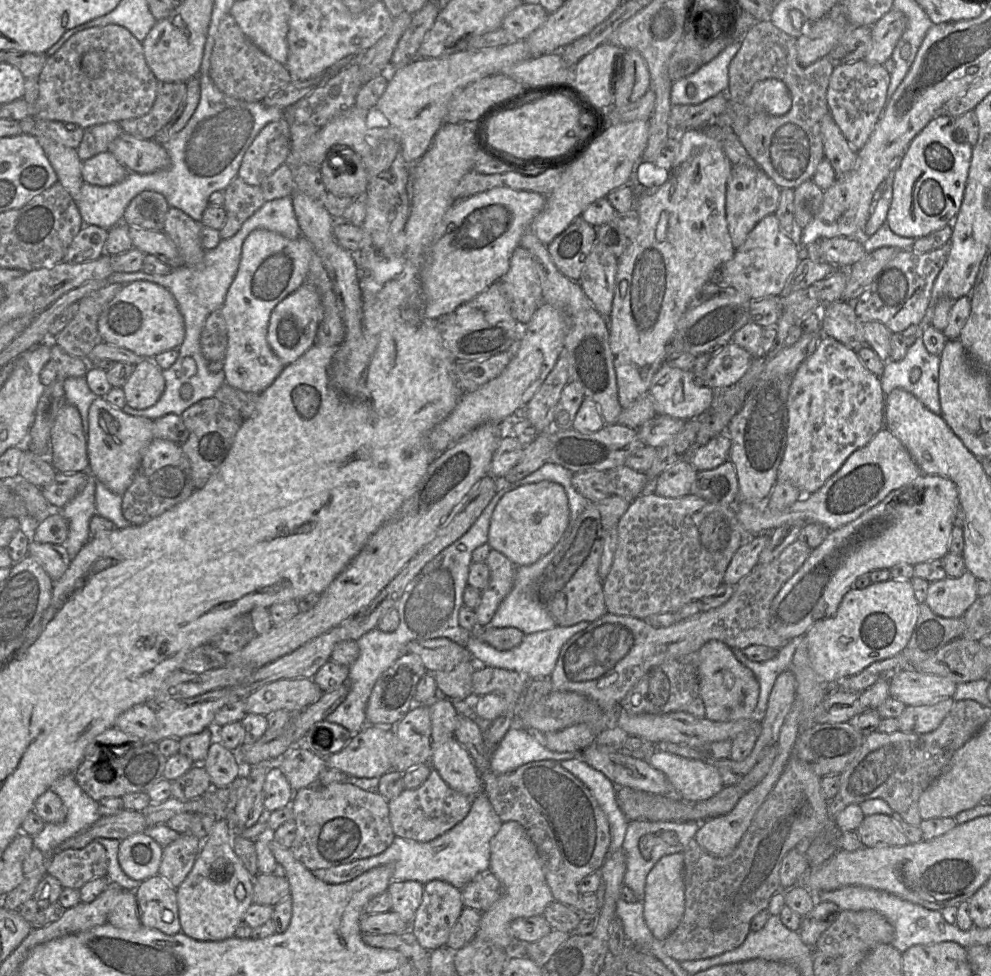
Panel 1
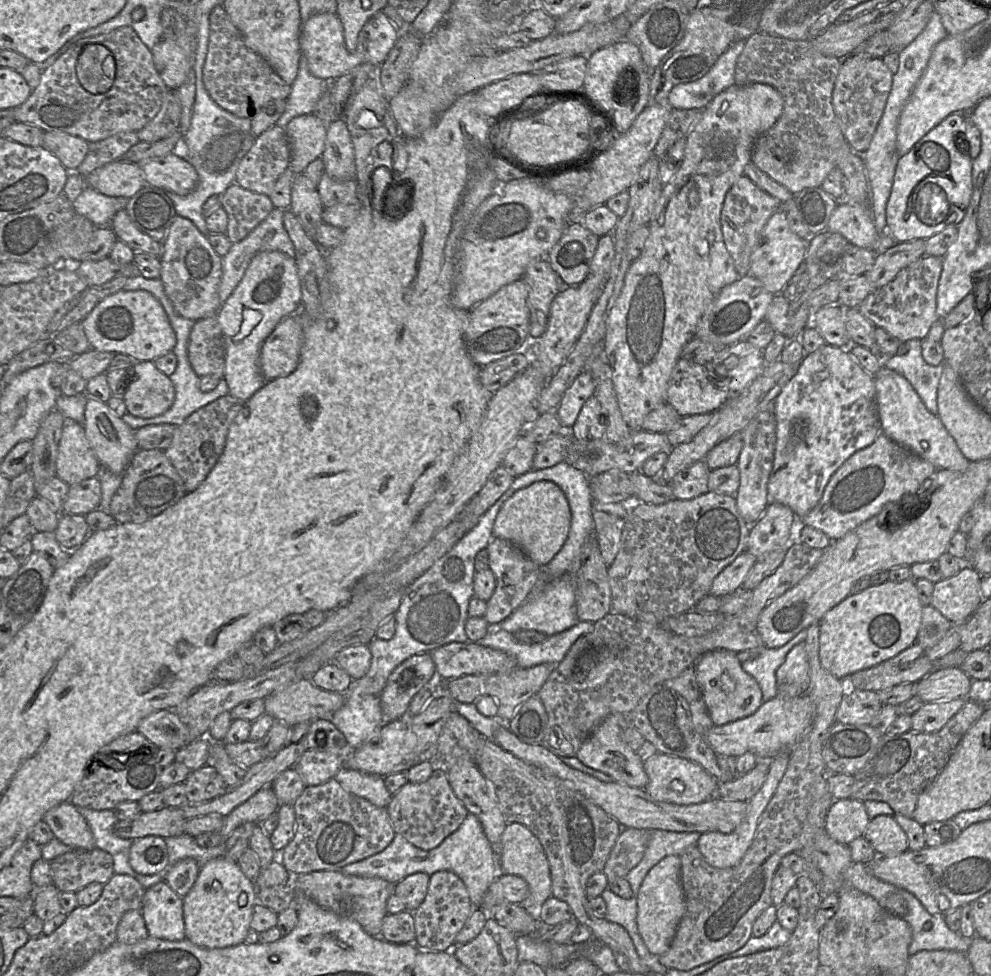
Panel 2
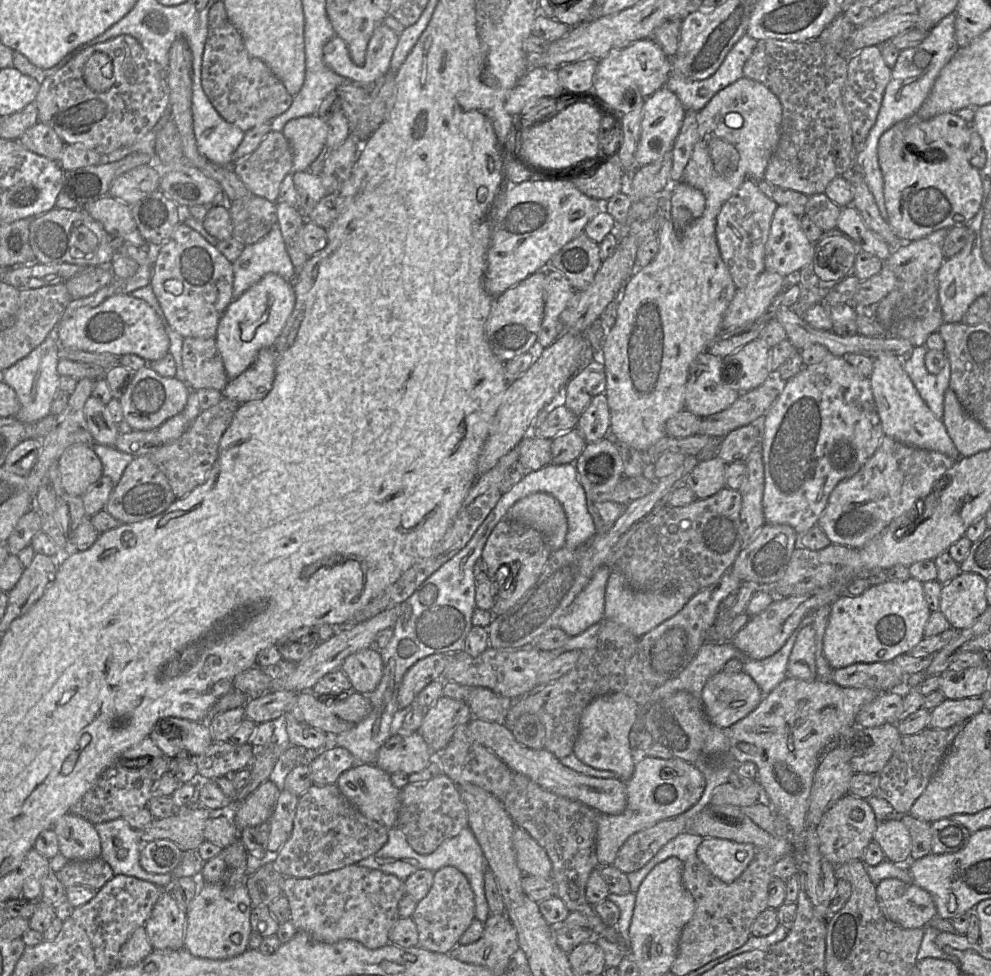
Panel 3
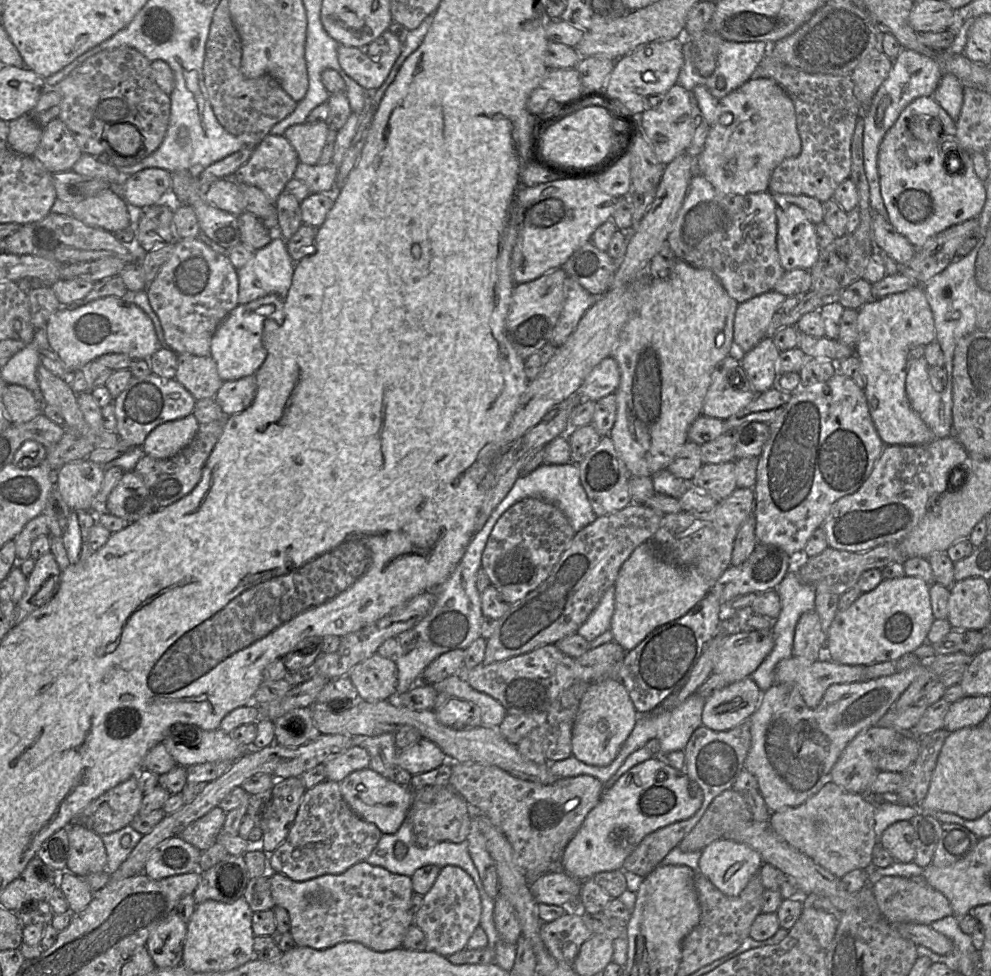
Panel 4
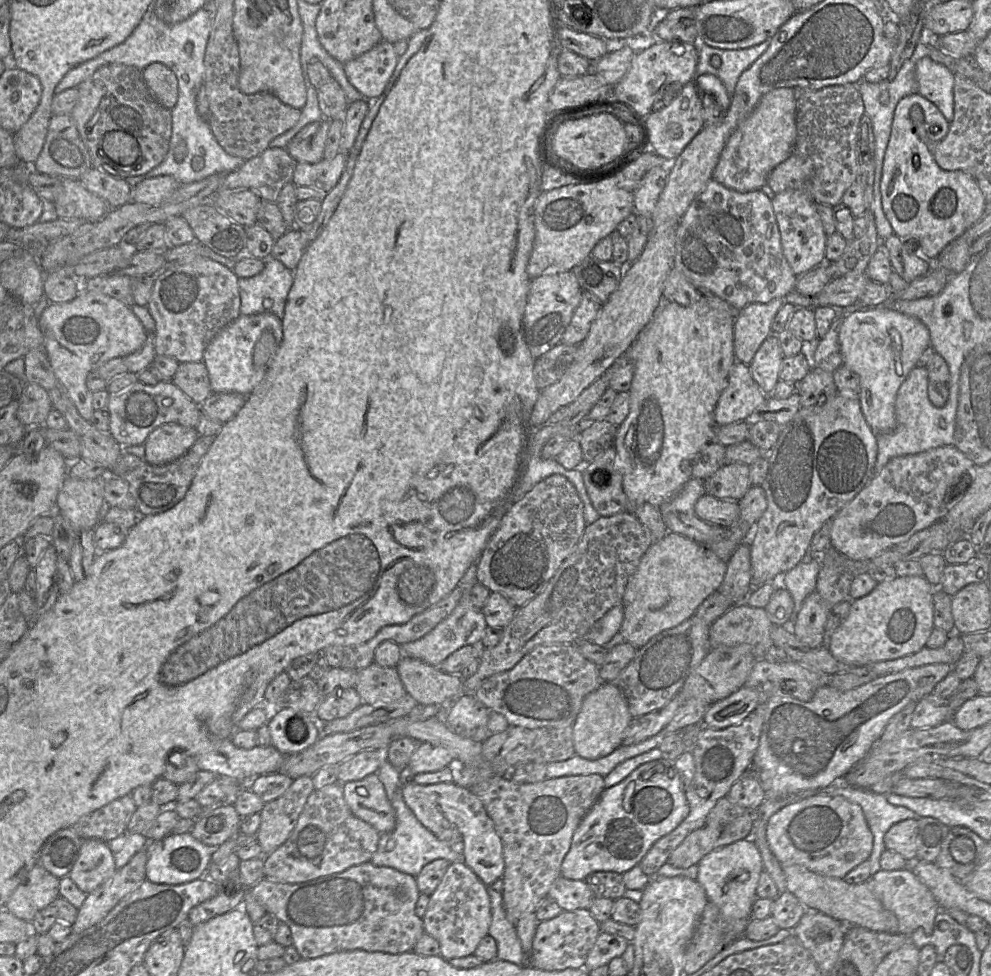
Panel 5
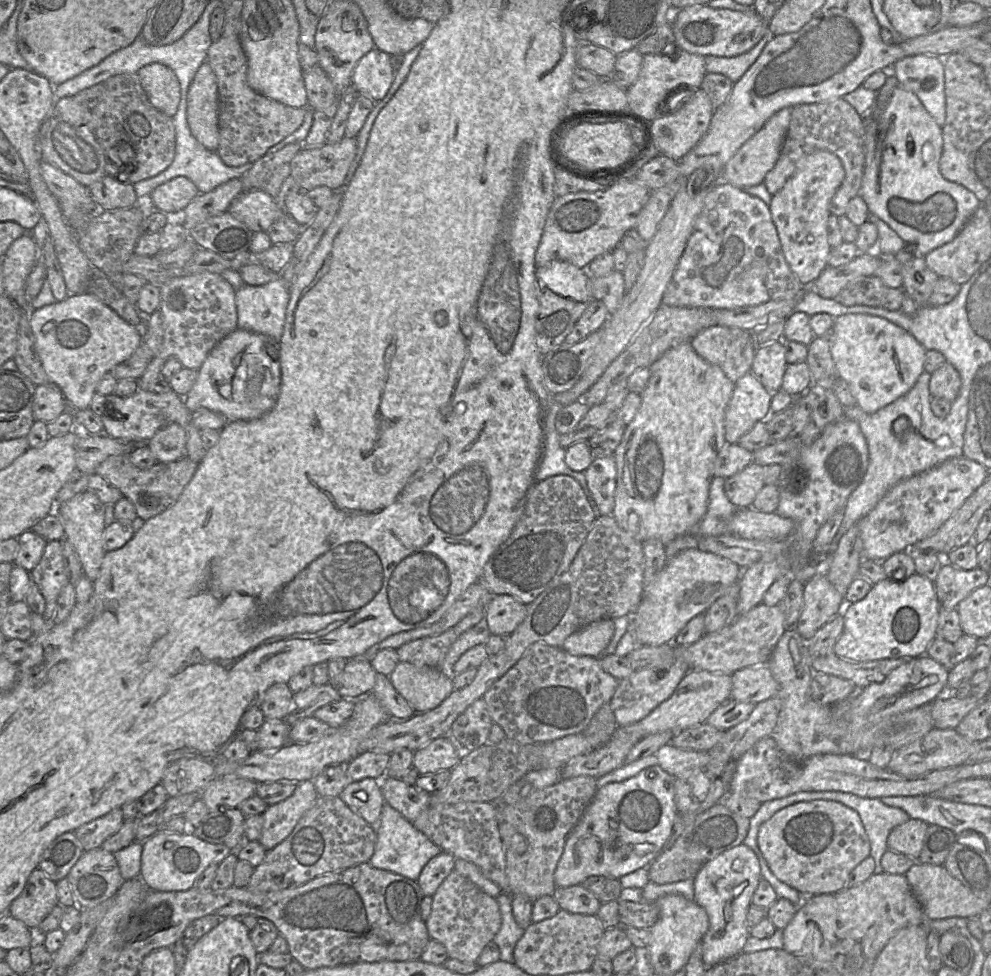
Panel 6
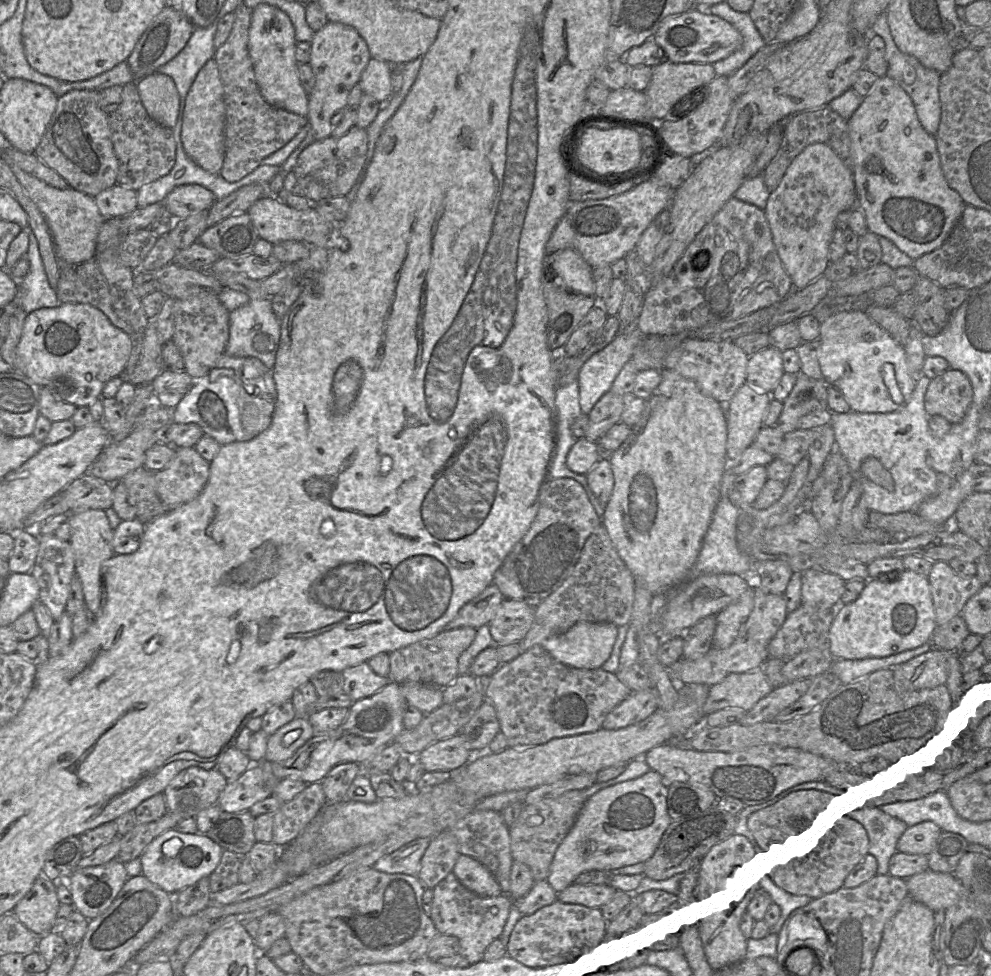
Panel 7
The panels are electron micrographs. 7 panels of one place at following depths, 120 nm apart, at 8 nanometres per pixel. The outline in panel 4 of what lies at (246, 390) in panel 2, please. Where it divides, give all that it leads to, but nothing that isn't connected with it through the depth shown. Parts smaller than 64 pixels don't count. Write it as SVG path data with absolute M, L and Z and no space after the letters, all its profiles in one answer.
M268 294L249 303L239 304L219 325L212 337L211 356L224 382L254 375L263 365L268 354L263 343L264 324L272 318L282 318L282 324L284 322L284 299L277 294Z

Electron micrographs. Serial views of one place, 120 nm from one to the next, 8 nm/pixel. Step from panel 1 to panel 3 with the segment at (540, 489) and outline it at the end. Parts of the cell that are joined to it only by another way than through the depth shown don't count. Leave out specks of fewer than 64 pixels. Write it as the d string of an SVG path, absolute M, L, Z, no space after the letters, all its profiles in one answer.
M537 492L522 498L509 509L506 518L541 532L551 552L565 546L567 515L562 504L548 493Z

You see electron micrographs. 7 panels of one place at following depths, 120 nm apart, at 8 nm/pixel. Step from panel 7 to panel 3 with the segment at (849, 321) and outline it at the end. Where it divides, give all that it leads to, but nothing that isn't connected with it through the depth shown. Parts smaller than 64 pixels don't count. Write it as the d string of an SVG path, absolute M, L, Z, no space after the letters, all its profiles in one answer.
M880 355L873 359L871 390L885 436L916 448L942 453L955 461L961 458L942 420L937 419L921 399L899 357Z

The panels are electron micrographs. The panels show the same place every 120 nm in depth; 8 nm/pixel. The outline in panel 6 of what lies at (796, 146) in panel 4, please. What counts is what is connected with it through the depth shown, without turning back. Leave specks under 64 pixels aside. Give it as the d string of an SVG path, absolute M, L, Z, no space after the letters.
M783 108L772 115L764 126L727 162L722 172L722 181L734 187L745 189L764 181L766 174L777 162L789 128L792 108Z

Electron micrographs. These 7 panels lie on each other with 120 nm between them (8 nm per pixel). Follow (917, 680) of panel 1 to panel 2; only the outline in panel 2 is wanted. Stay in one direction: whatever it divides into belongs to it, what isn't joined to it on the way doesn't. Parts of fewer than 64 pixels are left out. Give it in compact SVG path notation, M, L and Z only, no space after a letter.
M957 666L934 670L916 683L916 696L923 703L966 698L972 679Z

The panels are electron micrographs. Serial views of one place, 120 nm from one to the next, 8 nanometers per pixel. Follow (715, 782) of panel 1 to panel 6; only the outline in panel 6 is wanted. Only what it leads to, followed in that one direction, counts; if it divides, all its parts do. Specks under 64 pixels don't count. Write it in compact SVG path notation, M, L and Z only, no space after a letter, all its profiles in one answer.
M654 765L625 781L609 783L598 789L566 839L563 853L554 872L556 887L579 885L590 876L620 879L637 869L647 868L662 852L675 830L678 812L674 801L674 781L675 777L659 765Z

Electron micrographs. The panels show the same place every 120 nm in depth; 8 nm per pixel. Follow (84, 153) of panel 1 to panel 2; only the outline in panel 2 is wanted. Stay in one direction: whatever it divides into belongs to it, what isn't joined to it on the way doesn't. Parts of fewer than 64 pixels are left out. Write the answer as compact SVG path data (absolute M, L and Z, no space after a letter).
M120 132L97 142L89 142L87 155L77 172L86 178L95 169L122 159L139 142L136 132Z

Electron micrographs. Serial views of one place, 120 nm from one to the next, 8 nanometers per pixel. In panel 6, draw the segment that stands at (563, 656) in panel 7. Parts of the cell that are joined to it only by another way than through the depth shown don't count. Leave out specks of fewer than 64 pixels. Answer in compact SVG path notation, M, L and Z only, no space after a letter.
M612 619L594 621L567 637L562 648L571 655L600 658L614 632Z

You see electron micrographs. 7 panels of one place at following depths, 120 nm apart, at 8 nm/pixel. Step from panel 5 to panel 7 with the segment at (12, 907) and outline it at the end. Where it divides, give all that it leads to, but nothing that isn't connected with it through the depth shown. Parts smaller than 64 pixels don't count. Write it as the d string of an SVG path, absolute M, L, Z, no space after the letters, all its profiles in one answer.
M41 873L12 912L30 931L41 937L56 930L55 920L59 905L57 882Z

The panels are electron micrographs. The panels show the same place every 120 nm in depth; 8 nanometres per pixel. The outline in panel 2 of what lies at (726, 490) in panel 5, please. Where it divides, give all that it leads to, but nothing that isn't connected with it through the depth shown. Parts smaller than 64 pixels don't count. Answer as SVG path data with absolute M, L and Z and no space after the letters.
M699 461L676 474L668 486L676 499L690 500L709 491L710 472L705 462Z

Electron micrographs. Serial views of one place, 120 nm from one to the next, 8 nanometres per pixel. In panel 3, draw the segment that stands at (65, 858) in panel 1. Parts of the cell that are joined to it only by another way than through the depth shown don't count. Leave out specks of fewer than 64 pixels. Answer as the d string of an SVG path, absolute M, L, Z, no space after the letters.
M102 857L69 861L56 873L64 888L84 886L99 890L115 874Z

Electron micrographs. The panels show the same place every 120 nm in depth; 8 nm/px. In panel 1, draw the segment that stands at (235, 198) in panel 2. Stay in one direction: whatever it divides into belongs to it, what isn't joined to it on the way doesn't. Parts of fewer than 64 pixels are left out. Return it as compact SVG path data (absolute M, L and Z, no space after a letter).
M236 177L224 190L226 222L219 234L222 240L233 237L243 223L265 203L260 186L249 185Z

